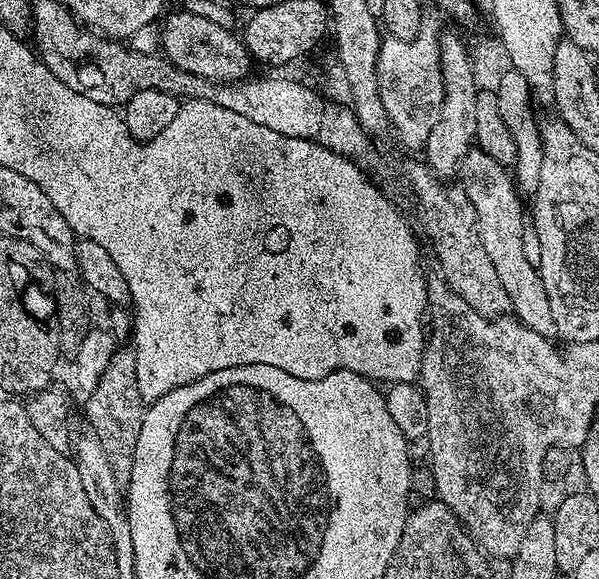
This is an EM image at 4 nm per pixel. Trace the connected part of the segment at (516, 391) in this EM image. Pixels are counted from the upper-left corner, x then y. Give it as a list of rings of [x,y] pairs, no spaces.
[[[436,277],[428,283],[428,306],[430,312],[430,330],[426,335],[424,345],[424,356],[420,366],[420,378],[418,386],[424,393],[426,401],[426,413],[428,414],[428,433],[426,444],[428,443],[428,455],[432,458],[432,483],[436,486],[439,502],[446,504],[456,518],[464,525],[464,530],[471,535],[473,542],[484,552],[485,556],[496,559],[511,560],[512,556],[518,553],[518,545],[522,545],[522,537],[526,537],[528,532],[533,530],[532,522],[536,519],[536,514],[540,511],[540,494],[546,490],[544,482],[544,458],[551,447],[561,446],[562,439],[550,432],[544,431],[548,419],[544,416],[544,410],[549,407],[552,411],[557,411],[560,415],[576,415],[582,409],[580,403],[574,402],[570,398],[570,393],[563,387],[557,386],[557,391],[550,388],[555,385],[555,375],[562,371],[562,364],[565,362],[564,355],[552,344],[553,340],[546,335],[534,333],[534,329],[526,329],[520,320],[515,317],[501,317],[499,319],[487,319],[482,313],[470,309],[462,297],[458,297],[444,284],[443,278]]]

